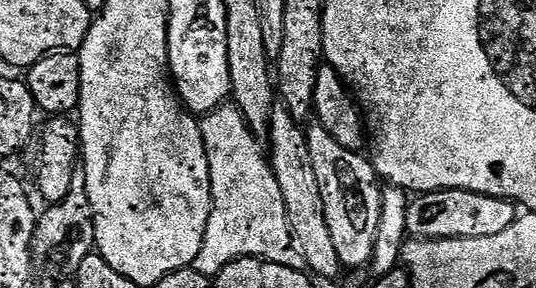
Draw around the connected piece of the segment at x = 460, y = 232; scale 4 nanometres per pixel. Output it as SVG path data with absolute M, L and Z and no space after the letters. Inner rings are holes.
M443 188L437 192L422 192L409 199L406 210L408 236L418 240L461 240L490 238L514 226L518 218L517 205L506 198L478 194L474 190Z

